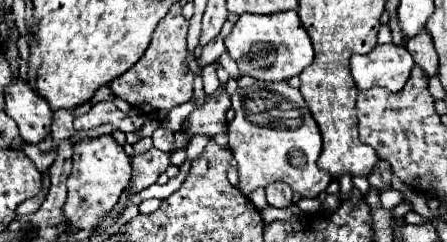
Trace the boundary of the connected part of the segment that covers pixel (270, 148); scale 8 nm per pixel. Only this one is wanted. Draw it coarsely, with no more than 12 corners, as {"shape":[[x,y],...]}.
{"shape":[[243,75],[229,149],[243,195],[319,197],[321,133],[299,89]]}

